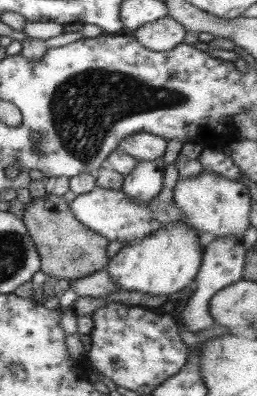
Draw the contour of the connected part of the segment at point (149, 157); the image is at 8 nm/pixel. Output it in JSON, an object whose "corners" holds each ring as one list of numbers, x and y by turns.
{"corners":[[139,132,125,136,118,144,118,150,129,154,137,161,155,161,161,159,166,152,167,141,161,136]]}

